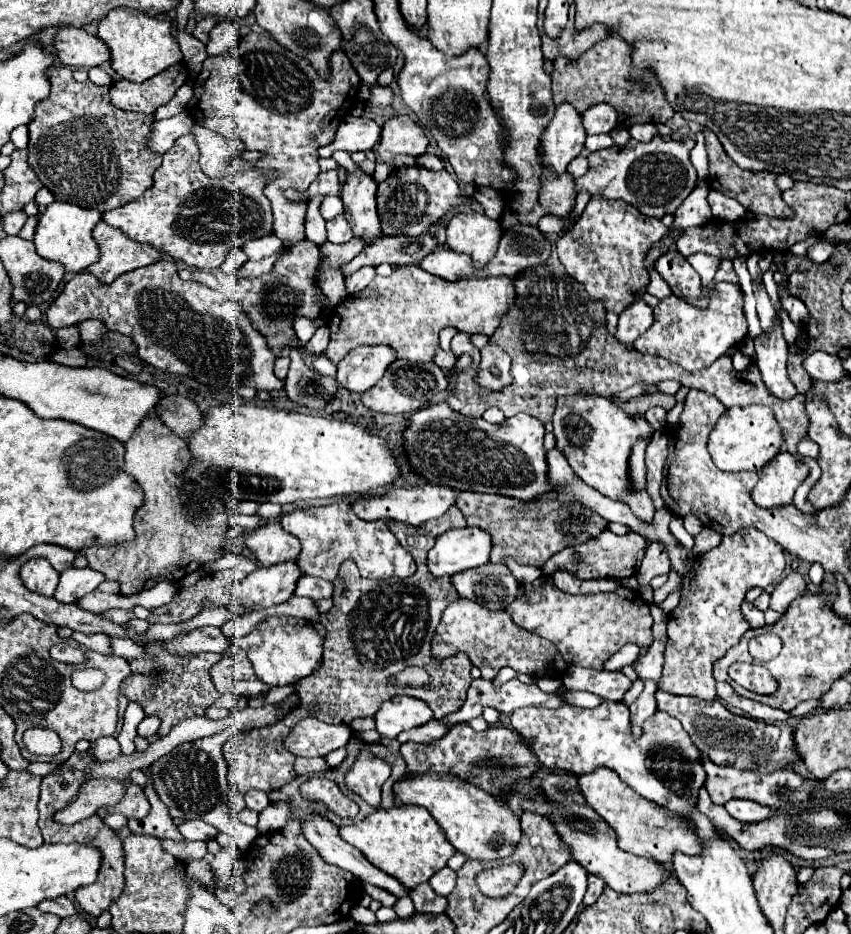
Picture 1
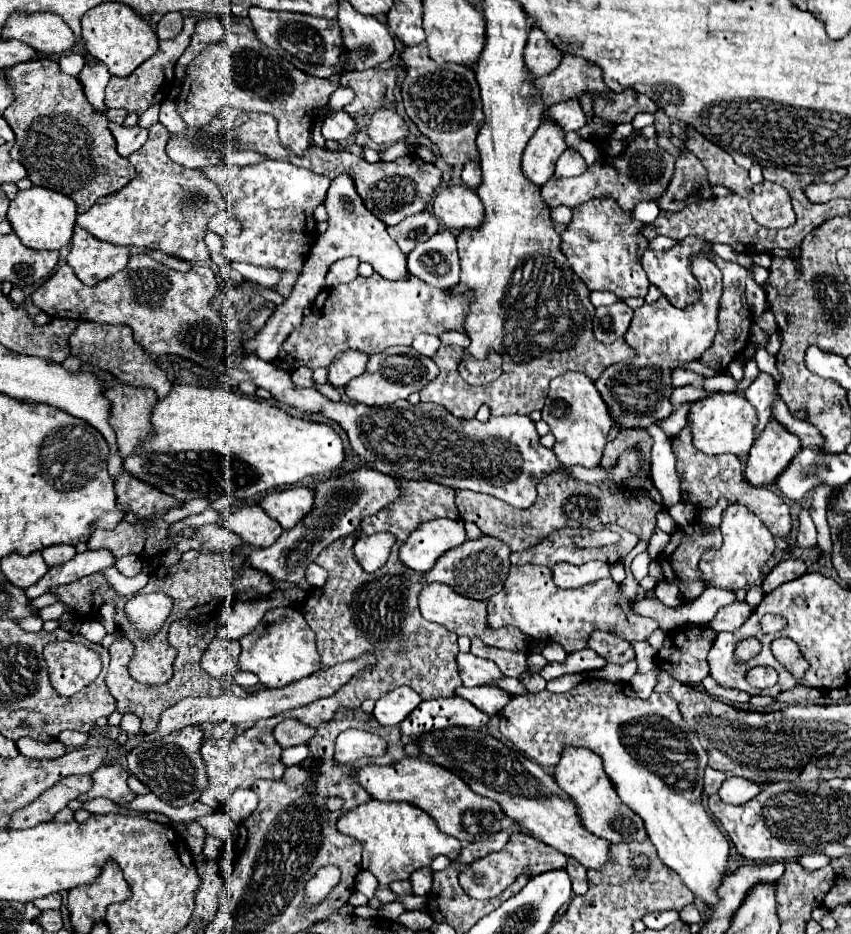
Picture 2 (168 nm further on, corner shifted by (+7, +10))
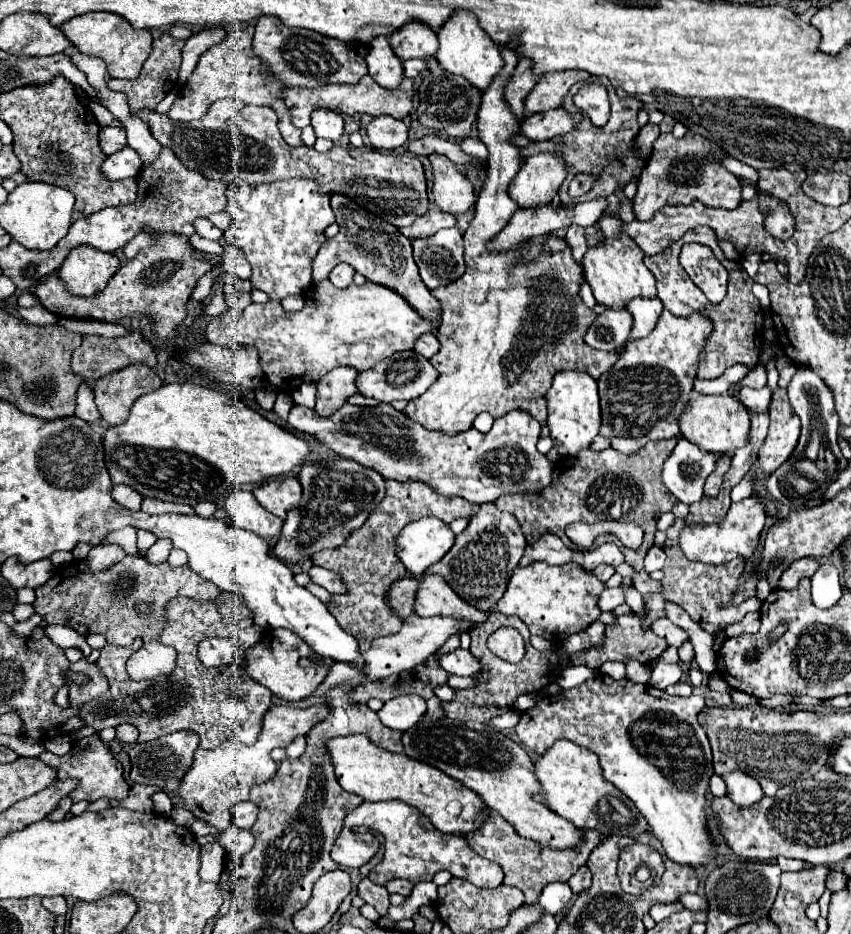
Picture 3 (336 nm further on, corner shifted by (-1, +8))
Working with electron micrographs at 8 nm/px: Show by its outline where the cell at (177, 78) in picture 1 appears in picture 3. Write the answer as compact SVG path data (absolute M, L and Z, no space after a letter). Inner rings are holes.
M162 34L160 38L156 38L152 42L152 50L150 50L150 56L148 56L148 60L146 60L146 64L142 68L142 74L136 80L110 78L108 88L114 90L114 92L124 92L128 96L128 104L130 104L132 114L136 114L136 110L140 110L140 108L154 110L156 104L176 86L178 68L180 68L180 60L182 60L180 58L182 48L184 48L184 40L176 40L170 34Z

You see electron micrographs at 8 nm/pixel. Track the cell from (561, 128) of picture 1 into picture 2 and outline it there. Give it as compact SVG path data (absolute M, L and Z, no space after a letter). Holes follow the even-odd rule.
M544 120L540 128L534 132L534 136L528 140L528 146L524 150L522 158L524 174L534 184L544 186L552 178L556 160L564 150L566 150L564 130L556 122Z

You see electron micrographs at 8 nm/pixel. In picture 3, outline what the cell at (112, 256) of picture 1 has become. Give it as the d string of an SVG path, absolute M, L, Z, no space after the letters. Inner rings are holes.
M90 246L74 248L58 270L58 278L74 296L94 296L104 290L108 280L118 270L120 262L110 252L100 252Z

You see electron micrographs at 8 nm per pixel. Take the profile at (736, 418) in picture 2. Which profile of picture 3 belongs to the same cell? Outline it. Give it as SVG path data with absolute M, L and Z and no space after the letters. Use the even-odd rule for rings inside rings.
M698 396L688 402L684 414L680 414L680 436L696 444L704 452L714 454L732 454L736 448L742 448L748 442L750 414L744 406L732 396Z

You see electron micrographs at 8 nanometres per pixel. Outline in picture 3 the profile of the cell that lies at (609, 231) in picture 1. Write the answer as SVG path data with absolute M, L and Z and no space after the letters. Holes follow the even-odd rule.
M602 216L598 222L604 240L586 252L582 264L586 272L586 280L594 290L594 298L598 304L604 304L610 310L624 310L626 304L640 296L640 298L652 298L656 296L656 280L654 274L644 266L644 254L638 250L638 246L628 238L620 228L620 218L614 216Z

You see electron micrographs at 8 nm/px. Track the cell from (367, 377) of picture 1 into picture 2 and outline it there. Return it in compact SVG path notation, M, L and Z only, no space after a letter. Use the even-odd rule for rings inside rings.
M356 350L340 352L340 356L336 356L336 360L332 360L328 368L328 382L336 388L346 386L352 378L366 372L368 358L370 356L364 356L364 352L356 352Z

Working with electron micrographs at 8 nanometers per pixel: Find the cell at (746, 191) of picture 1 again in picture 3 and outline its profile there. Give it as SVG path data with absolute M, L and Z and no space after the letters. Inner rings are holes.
M760 196L760 210L766 210L766 230L780 240L788 240L794 232L794 218L790 210L782 204L776 202L776 198L770 196Z

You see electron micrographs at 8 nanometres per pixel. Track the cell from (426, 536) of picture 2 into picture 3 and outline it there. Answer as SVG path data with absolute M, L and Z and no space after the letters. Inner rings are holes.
M420 518L396 536L396 556L410 574L422 574L454 544L454 532L438 518Z

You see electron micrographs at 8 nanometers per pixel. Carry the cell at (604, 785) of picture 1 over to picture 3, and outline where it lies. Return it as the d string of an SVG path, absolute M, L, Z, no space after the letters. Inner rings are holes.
M568 740L554 742L538 760L534 760L536 780L540 782L542 790L536 794L536 800L542 800L552 812L566 818L578 828L594 828L604 836L630 836L636 838L638 834L646 832L648 822L646 818L612 786L600 770L598 758L588 748L576 746Z

